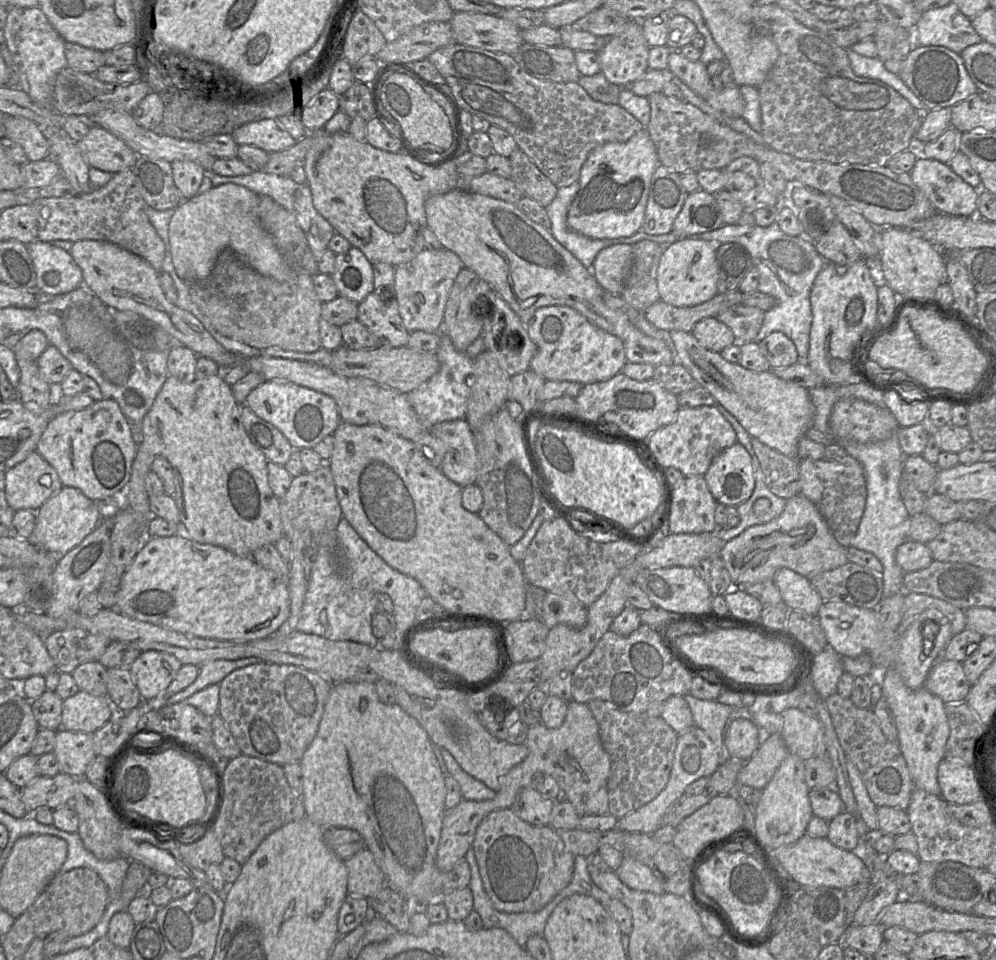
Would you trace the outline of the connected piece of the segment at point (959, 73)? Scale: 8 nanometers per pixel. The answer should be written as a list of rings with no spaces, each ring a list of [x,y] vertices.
[[[914,43],[898,76],[930,110],[953,107],[979,92],[966,70],[961,55],[944,46],[923,46]]]

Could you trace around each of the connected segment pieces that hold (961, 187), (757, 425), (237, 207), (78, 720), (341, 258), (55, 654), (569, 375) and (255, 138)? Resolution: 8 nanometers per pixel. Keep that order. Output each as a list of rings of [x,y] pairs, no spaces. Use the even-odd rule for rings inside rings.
[[[917,155],[909,174],[937,212],[964,217],[977,215],[979,190],[954,173],[948,163]]]
[[[670,331],[669,344],[676,361],[689,371],[698,386],[705,388],[729,411],[751,437],[789,458],[797,459],[798,441],[812,425],[814,414],[806,388],[785,381],[770,370],[756,372],[728,362],[720,353],[701,346],[691,332]]]
[[[226,183],[198,194],[175,208],[169,223],[169,241],[172,261],[178,276],[186,283],[198,283],[205,280],[210,275],[220,253],[225,249],[231,249],[242,262],[256,272],[278,282],[290,280],[291,269],[288,263],[279,252],[273,237],[263,228],[258,218],[259,202],[260,196],[248,188]]]
[[[79,690],[63,700],[62,728],[68,731],[93,734],[115,715],[109,699]]]
[[[357,247],[336,254],[331,277],[338,295],[360,303],[374,290],[372,264]]]
[[[71,628],[51,633],[43,642],[55,668],[60,673],[72,674],[79,665],[98,661],[112,640],[102,634]]]
[[[540,307],[526,326],[528,335],[536,346],[529,369],[546,381],[571,381],[583,385],[606,381],[620,373],[627,362],[620,338],[597,328],[571,307]]]
[[[275,119],[246,123],[235,129],[232,138],[238,145],[253,145],[268,153],[280,152],[296,144],[296,140],[279,127]]]

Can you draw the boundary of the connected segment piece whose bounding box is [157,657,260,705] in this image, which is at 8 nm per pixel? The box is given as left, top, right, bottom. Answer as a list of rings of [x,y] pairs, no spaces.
[[[256,657],[241,658],[237,660],[214,660],[200,666],[197,679],[187,688],[170,697],[159,699],[158,704],[176,704],[185,702],[191,695],[214,684],[219,684],[223,679],[237,669],[258,663]]]

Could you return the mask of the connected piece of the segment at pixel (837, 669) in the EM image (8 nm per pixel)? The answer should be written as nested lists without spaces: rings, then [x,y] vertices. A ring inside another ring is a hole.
[[[829,644],[814,655],[810,679],[816,694],[823,700],[837,692],[837,684],[844,673],[842,656]]]

